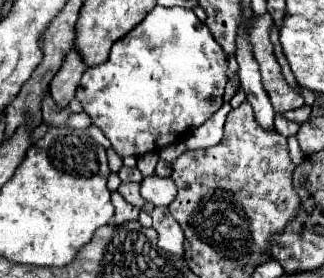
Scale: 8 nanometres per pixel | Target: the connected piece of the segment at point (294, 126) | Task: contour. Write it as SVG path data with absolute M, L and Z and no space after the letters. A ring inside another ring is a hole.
M276 115L274 127L276 127L276 131L278 131L282 137L292 137L292 135L296 135L296 133L298 133L298 129L300 129L300 125L298 125L298 123L288 121L288 119L284 119L282 115Z

